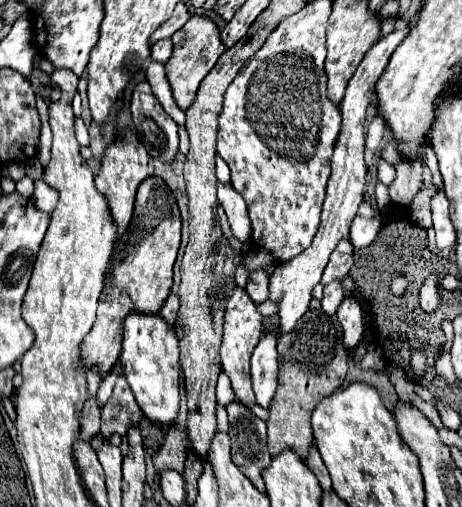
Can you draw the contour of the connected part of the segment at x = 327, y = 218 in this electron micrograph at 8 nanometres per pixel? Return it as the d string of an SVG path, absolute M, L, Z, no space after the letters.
M408 24L402 30L392 30L390 34L382 36L364 56L364 60L360 62L356 74L352 76L352 80L348 82L346 88L346 96L342 102L342 130L340 136L336 140L334 146L334 154L332 154L332 174L328 180L328 188L326 188L326 200L324 200L324 208L322 208L322 222L318 226L318 232L310 244L310 248L306 248L304 252L300 252L296 258L282 262L274 268L272 276L270 276L270 302L276 304L278 308L278 316L280 316L280 334L292 332L292 328L296 326L296 322L310 310L310 302L312 302L312 290L314 286L320 282L322 272L328 264L328 258L332 254L332 250L336 248L336 244L342 238L348 238L350 232L350 224L352 218L358 212L358 206L364 200L364 186L366 186L366 162L364 162L364 120L366 120L366 108L370 106L374 94L376 94L376 82L380 80L382 72L386 70L390 56L394 54L394 50L398 48L398 44L408 36L410 28L414 26Z

